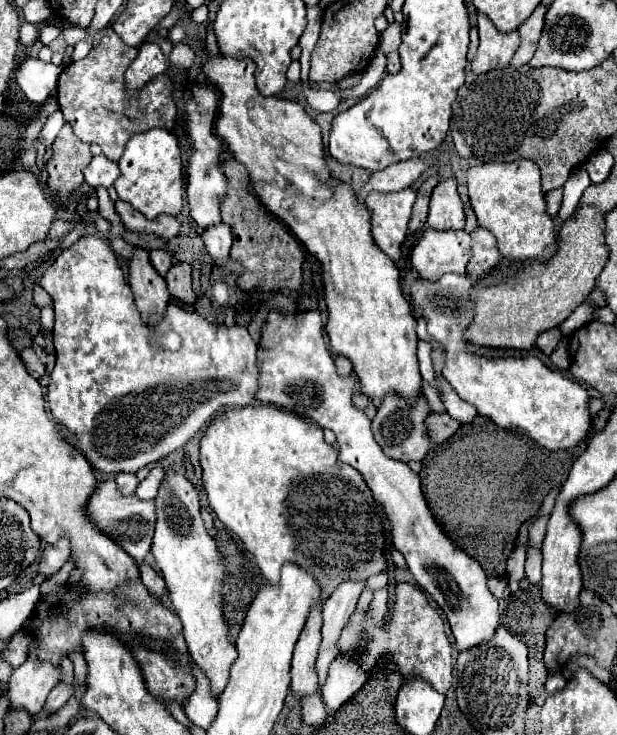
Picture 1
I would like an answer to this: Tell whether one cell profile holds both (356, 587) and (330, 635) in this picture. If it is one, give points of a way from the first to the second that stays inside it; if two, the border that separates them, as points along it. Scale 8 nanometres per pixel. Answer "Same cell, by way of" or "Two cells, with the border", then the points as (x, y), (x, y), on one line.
Same cell, by way of (339, 611)

